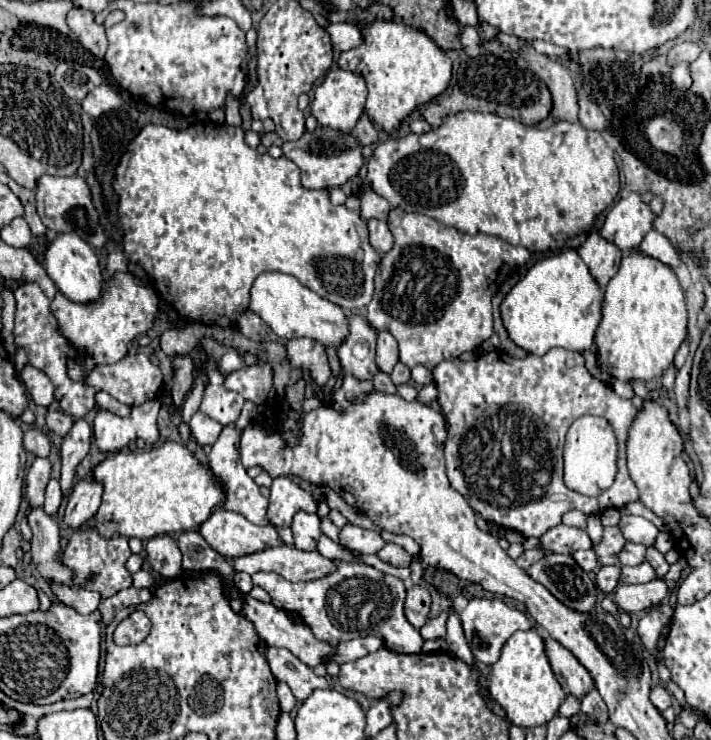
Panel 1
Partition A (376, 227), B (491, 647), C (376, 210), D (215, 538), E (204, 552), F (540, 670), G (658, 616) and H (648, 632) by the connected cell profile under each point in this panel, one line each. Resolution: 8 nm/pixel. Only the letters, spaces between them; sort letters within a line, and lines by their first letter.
A
B
C
D
E
F
G H

